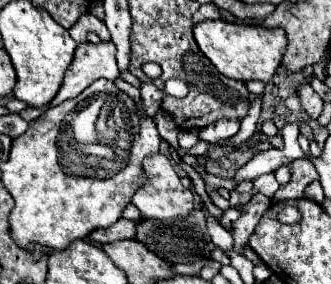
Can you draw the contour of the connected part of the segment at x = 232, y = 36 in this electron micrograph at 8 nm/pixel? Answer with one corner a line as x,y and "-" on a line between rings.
205,20
193,26
193,38
199,50
211,60
211,64
227,78
233,80
261,80
269,82
281,64
287,40
283,28
263,28
249,24
231,24
223,20

